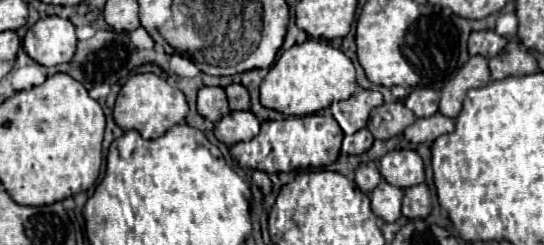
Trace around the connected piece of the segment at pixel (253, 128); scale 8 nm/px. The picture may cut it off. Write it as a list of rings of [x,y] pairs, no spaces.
[[[230,112],[220,122],[216,122],[214,136],[226,146],[232,146],[236,142],[252,140],[258,134],[258,130],[260,122],[252,112]]]

